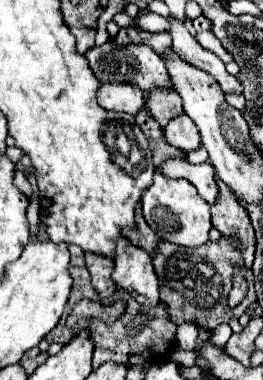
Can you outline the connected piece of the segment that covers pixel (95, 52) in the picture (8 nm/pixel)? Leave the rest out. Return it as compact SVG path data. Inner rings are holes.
M105 42L103 46L93 46L91 50L87 50L85 58L89 60L93 74L101 84L135 84L147 94L159 88L173 90L171 80L167 80L167 68L163 64L163 58L147 44L119 46L115 42Z

